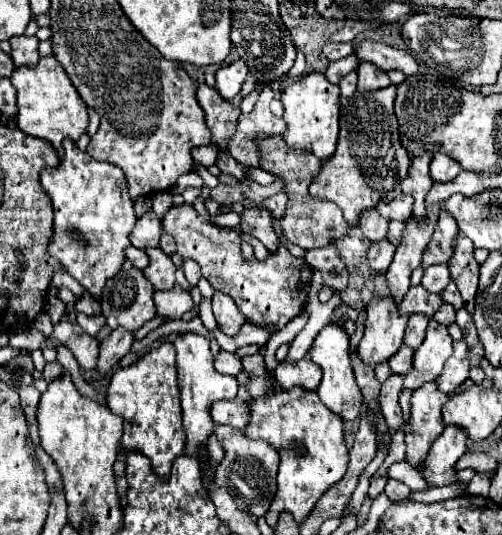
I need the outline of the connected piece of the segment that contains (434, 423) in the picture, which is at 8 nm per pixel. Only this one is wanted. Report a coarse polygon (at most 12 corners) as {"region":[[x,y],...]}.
{"region":[[424,383],[410,399],[406,461],[422,467],[444,431],[448,395]]}

